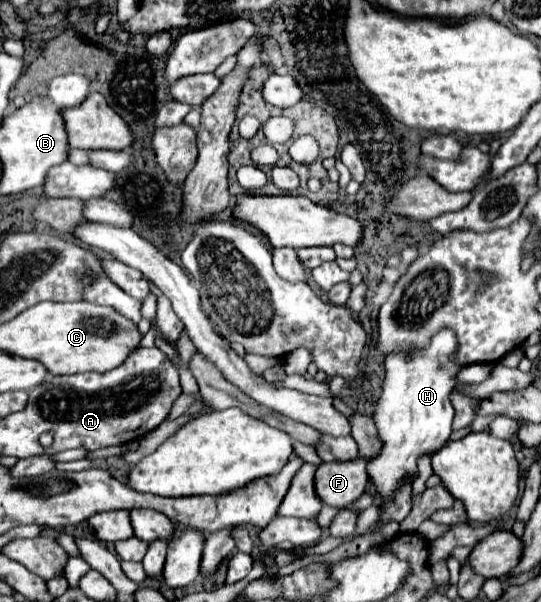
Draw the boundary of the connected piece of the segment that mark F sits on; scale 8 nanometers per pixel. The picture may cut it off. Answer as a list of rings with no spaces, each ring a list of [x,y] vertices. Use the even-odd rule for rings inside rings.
[[[365,458],[349,462],[323,462],[315,478],[315,490],[323,504],[345,508],[357,500],[369,482],[365,466]]]

